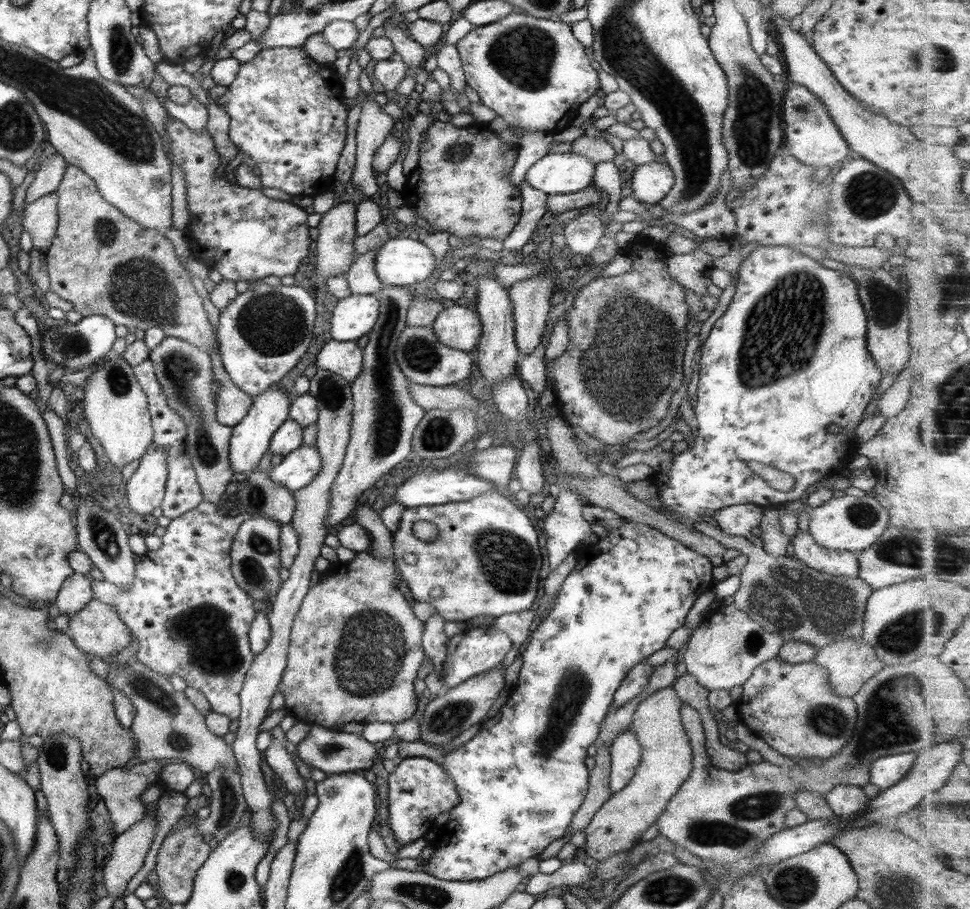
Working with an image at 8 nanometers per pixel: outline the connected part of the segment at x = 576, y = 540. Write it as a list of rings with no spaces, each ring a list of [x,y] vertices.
[[[562,490],[555,501],[553,511],[546,515],[544,528],[550,571],[556,570],[570,553],[578,551],[580,544],[596,540],[590,522],[584,518],[584,506],[578,495],[569,490]]]

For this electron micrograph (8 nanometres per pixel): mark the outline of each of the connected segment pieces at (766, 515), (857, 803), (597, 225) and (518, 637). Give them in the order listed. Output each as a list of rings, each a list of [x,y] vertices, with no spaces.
[[[776,507],[765,508],[759,526],[762,528],[763,550],[773,556],[785,556],[790,537],[780,527],[781,514]]]
[[[837,784],[825,794],[825,799],[838,817],[856,821],[857,814],[869,800],[862,787],[851,784]]]
[[[592,210],[575,217],[570,223],[566,223],[563,230],[566,246],[571,249],[571,252],[581,254],[588,260],[606,234],[602,223],[594,216]]]
[[[532,610],[504,614],[496,617],[492,626],[506,632],[515,646],[523,648],[537,624],[535,615],[536,612]]]

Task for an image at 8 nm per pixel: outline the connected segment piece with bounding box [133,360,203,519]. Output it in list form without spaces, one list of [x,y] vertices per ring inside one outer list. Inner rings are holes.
[[[146,360],[137,364],[133,367],[133,373],[149,400],[149,411],[153,424],[153,442],[165,448],[167,454],[169,475],[160,508],[164,516],[170,519],[178,518],[181,514],[196,508],[203,500],[194,467],[185,448],[186,425],[181,416],[168,408],[166,397],[162,394],[161,384],[156,378],[152,361]]]

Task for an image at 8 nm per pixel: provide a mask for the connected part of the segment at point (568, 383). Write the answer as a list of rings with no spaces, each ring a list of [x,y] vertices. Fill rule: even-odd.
[[[638,234],[626,248],[632,260],[631,270],[621,275],[603,277],[584,286],[567,316],[569,344],[566,352],[549,364],[545,358],[541,359],[544,376],[556,382],[555,404],[563,419],[570,427],[580,426],[586,434],[606,445],[627,444],[636,434],[654,428],[666,416],[670,398],[684,380],[682,362],[688,342],[686,324],[689,306],[685,301],[685,288],[668,270],[669,253],[665,249],[665,244]]]

